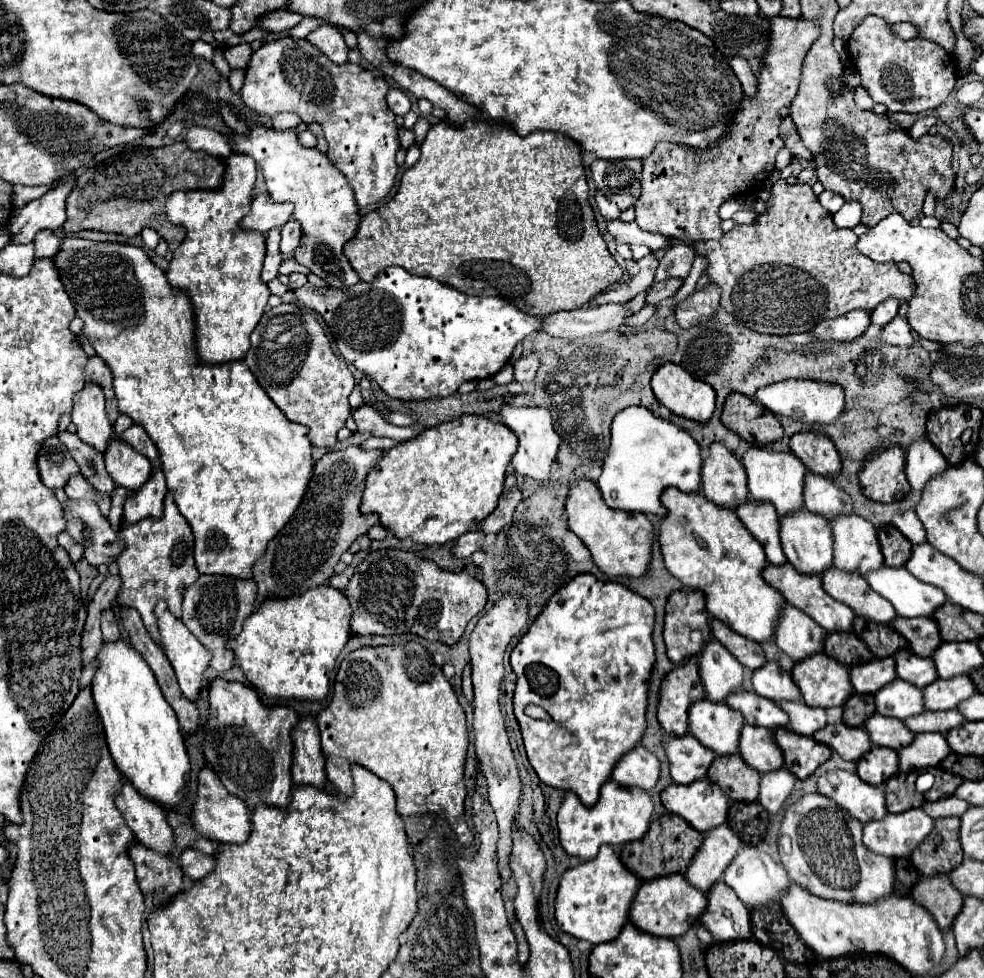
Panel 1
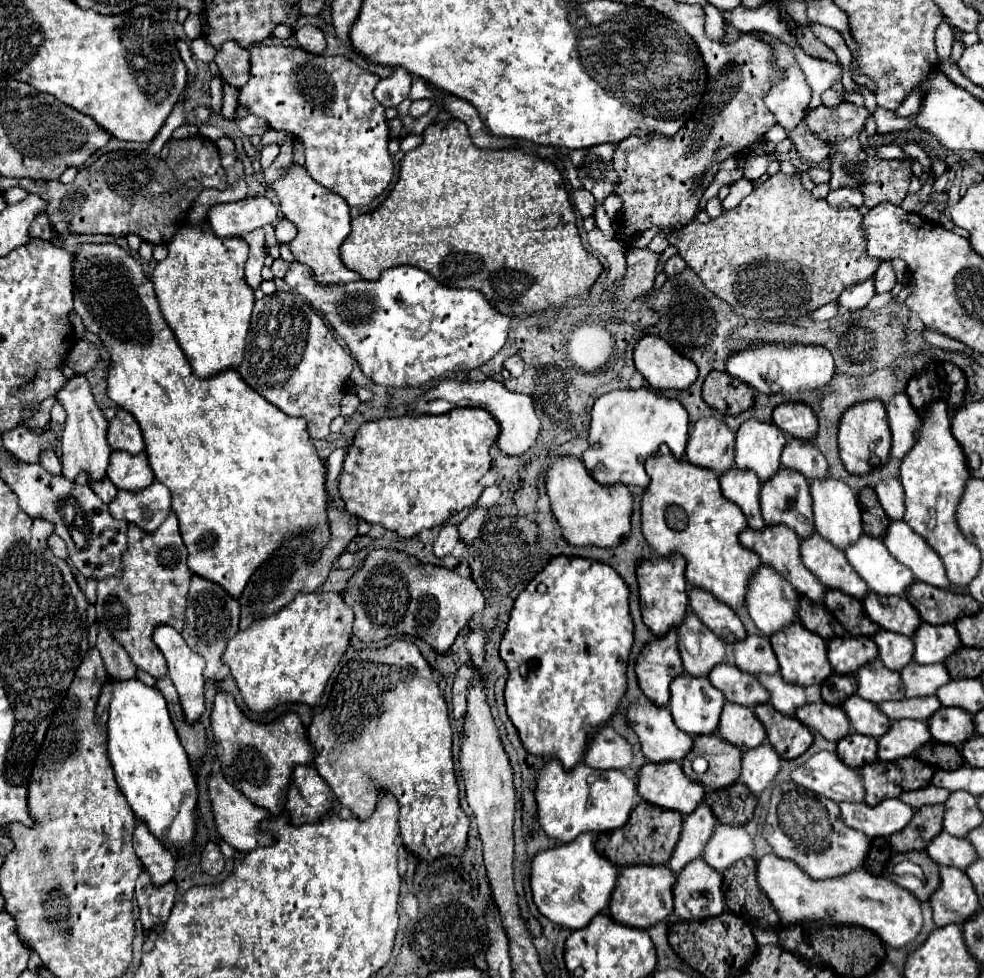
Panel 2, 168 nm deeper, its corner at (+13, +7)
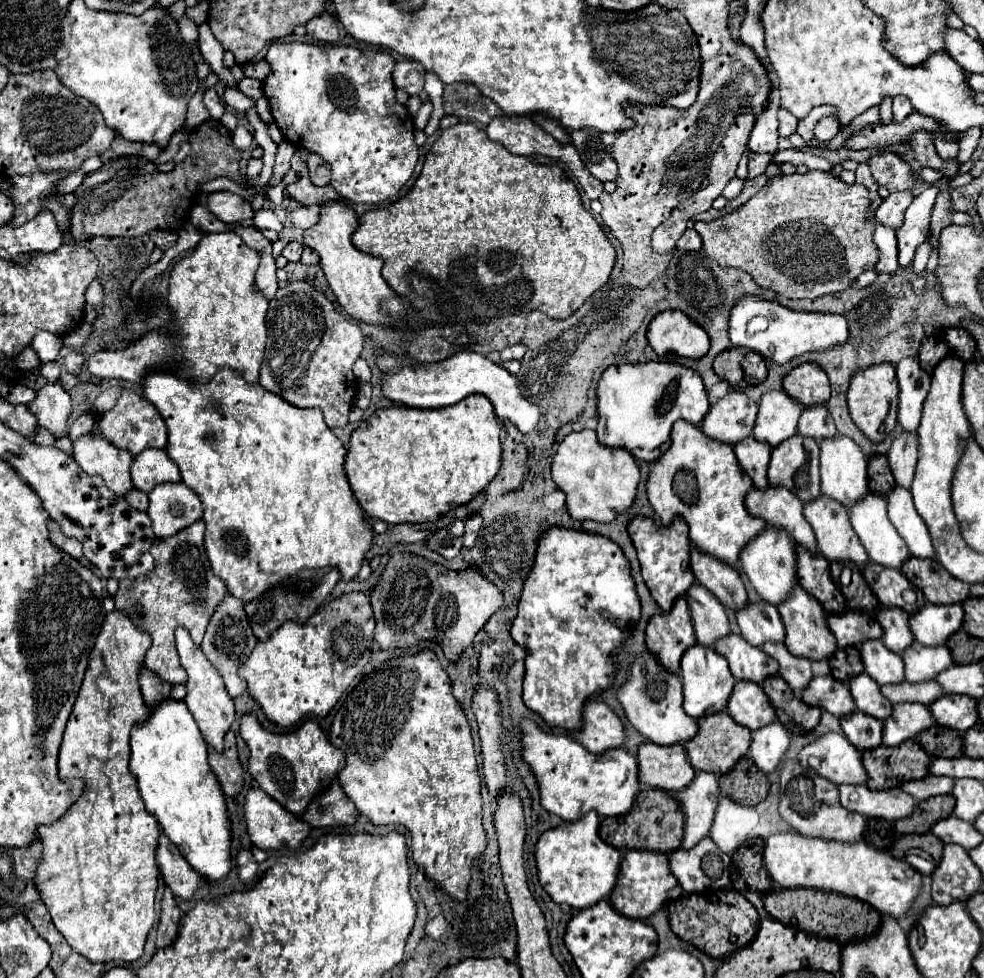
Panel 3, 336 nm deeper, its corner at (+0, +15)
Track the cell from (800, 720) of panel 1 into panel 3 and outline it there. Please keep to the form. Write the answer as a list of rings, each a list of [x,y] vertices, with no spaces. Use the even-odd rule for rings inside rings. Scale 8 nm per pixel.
[[[767,641],[765,647],[761,647],[767,655],[775,657],[779,661],[779,675],[789,683],[789,687],[793,689],[793,693],[797,697],[801,697],[803,689],[807,687],[807,683],[811,681],[813,673],[811,673],[811,661],[805,657],[793,657],[789,653],[789,649],[785,647],[785,643],[781,645],[773,645],[771,641]]]

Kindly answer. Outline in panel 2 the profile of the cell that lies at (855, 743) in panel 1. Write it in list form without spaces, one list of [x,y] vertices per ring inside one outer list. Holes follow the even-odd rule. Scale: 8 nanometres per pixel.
[[[808,703],[796,711],[796,719],[834,743],[850,733],[850,721],[842,707],[832,707],[826,703]]]

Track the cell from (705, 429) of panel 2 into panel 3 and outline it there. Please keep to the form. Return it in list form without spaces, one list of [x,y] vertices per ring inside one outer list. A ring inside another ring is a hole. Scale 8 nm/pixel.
[[[731,389],[723,399],[719,399],[717,403],[713,403],[709,407],[709,413],[701,421],[701,429],[711,439],[717,439],[717,441],[733,445],[733,443],[745,439],[753,431],[755,417],[757,417],[757,403],[751,397],[747,397],[743,391]]]

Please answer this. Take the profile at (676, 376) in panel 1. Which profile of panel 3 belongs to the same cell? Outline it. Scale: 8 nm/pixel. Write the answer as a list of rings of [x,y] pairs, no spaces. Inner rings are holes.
[[[679,309],[661,311],[653,317],[647,329],[649,345],[657,355],[677,353],[681,357],[699,359],[709,349],[709,335],[699,329],[695,321],[689,321]]]

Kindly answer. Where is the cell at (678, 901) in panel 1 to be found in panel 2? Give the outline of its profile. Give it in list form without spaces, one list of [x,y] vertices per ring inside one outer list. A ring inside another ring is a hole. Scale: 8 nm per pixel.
[[[636,865],[636,867],[622,867],[618,875],[616,889],[610,899],[610,915],[614,921],[648,929],[658,921],[668,919],[674,913],[674,873],[668,865]]]

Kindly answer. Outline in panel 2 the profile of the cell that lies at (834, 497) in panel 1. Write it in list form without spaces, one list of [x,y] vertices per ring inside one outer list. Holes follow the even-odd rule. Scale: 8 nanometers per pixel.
[[[792,437],[784,447],[782,467],[790,471],[800,471],[800,475],[804,475],[806,481],[828,477],[828,463],[824,455],[816,449],[816,445]]]

